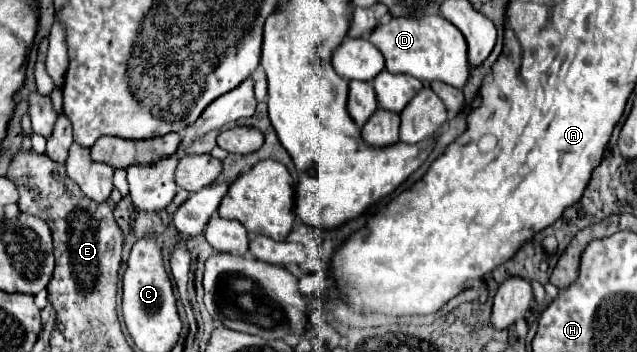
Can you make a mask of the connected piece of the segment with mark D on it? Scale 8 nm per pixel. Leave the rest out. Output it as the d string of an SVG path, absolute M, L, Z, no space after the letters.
M421 16L421 18L391 18L379 24L371 32L369 42L385 56L385 68L389 72L411 74L419 80L443 80L455 88L463 88L469 78L467 44L463 34L443 16Z

